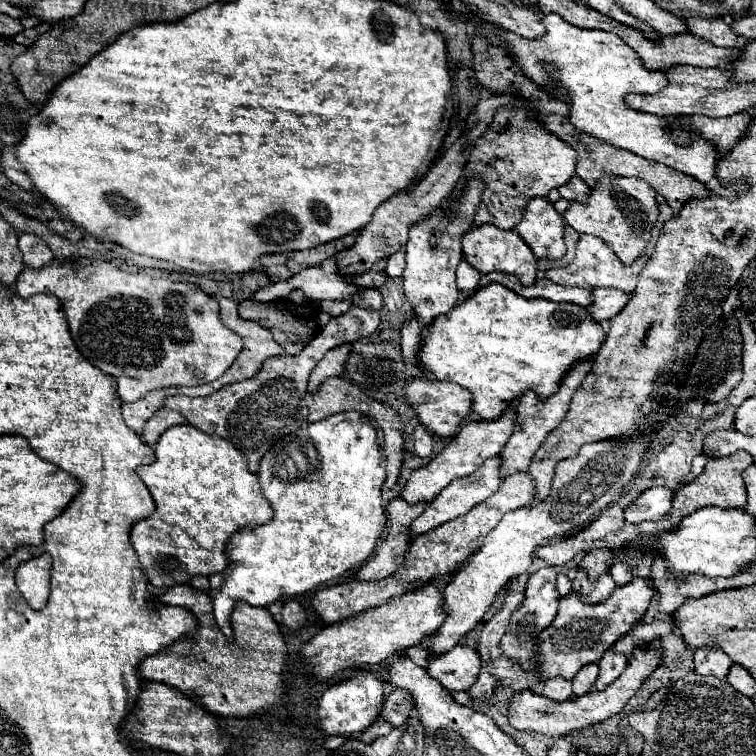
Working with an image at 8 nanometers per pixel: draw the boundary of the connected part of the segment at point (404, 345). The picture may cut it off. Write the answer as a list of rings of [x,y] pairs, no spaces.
[[[411,319],[401,329],[401,349],[407,363],[415,365],[415,349],[419,349],[419,337],[423,335],[423,329],[417,319]]]

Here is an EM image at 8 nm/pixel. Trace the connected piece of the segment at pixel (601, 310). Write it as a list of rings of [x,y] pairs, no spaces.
[[[593,289],[591,291],[591,305],[587,305],[587,313],[597,321],[609,321],[623,305],[627,303],[627,293],[619,293],[617,289]]]

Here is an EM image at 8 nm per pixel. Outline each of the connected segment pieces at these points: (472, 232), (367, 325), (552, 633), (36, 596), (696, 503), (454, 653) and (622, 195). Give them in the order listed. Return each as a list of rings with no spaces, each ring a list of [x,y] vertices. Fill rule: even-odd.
[[[485,223],[479,227],[471,227],[463,235],[461,241],[463,241],[465,259],[473,267],[477,267],[481,273],[491,273],[491,271],[511,273],[511,275],[517,275],[523,285],[531,285],[537,279],[537,257],[533,255],[531,247],[519,237],[519,233],[515,229],[503,231],[503,229],[495,227],[493,223]]]
[[[351,307],[347,313],[341,317],[331,319],[325,327],[319,329],[319,333],[309,341],[299,355],[279,355],[271,357],[263,363],[257,375],[223,385],[223,389],[207,395],[207,397],[185,397],[185,395],[173,395],[163,401],[165,407],[179,411],[193,427],[205,431],[205,433],[215,433],[223,439],[227,439],[235,449],[239,449],[245,459],[247,467],[257,473],[259,471],[259,461],[261,457],[269,451],[269,447],[281,439],[283,435],[289,435],[297,431],[307,417],[307,405],[305,405],[305,395],[307,395],[307,379],[317,361],[333,347],[345,345],[345,343],[355,343],[357,339],[363,339],[371,335],[379,325],[379,311],[367,311],[359,307]]]
[[[633,579],[631,583],[617,587],[611,597],[603,603],[589,605],[583,603],[577,593],[569,593],[559,601],[559,613],[551,623],[551,629],[545,629],[539,635],[539,673],[547,677],[567,677],[573,679],[575,673],[587,663],[599,663],[605,649],[611,647],[621,635],[625,635],[635,621],[643,617],[653,597],[653,589],[643,579]]]
[[[41,553],[39,557],[19,563],[17,567],[17,587],[33,609],[41,609],[47,603],[49,571],[51,571],[49,553]]]
[[[737,451],[729,457],[711,457],[703,469],[703,473],[693,479],[691,483],[685,483],[683,487],[679,487],[675,491],[673,497],[673,507],[671,507],[671,523],[679,525],[679,521],[687,515],[693,513],[695,509],[703,509],[709,505],[715,507],[723,507],[723,509],[735,509],[735,507],[745,507],[747,503],[747,491],[745,491],[745,483],[741,479],[741,473],[751,467],[755,461],[747,451]]]
[[[455,645],[447,653],[429,653],[427,671],[447,691],[467,691],[479,675],[479,655],[467,645]]]
[[[605,171],[603,177],[595,183],[595,187],[591,187],[591,193],[587,195],[587,203],[581,205],[585,207],[589,223],[585,223],[585,227],[581,227],[579,233],[591,233],[601,237],[615,251],[615,255],[619,255],[619,259],[625,265],[631,265],[645,251],[645,243],[649,241],[651,229],[659,215],[655,191],[651,189],[651,185],[639,179],[617,177]]]

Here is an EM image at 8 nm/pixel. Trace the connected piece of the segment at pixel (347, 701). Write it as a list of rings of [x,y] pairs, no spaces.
[[[355,671],[349,679],[333,683],[319,701],[319,719],[321,727],[327,735],[347,735],[353,737],[361,733],[375,721],[375,713],[379,713],[379,705],[383,703],[383,681],[379,681],[371,671]]]

